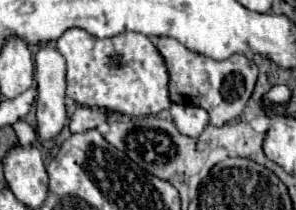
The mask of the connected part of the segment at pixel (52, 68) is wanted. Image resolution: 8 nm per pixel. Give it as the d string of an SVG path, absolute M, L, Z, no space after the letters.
M41 44L35 54L35 80L37 80L37 134L43 140L57 136L67 120L65 114L65 58L51 46Z

